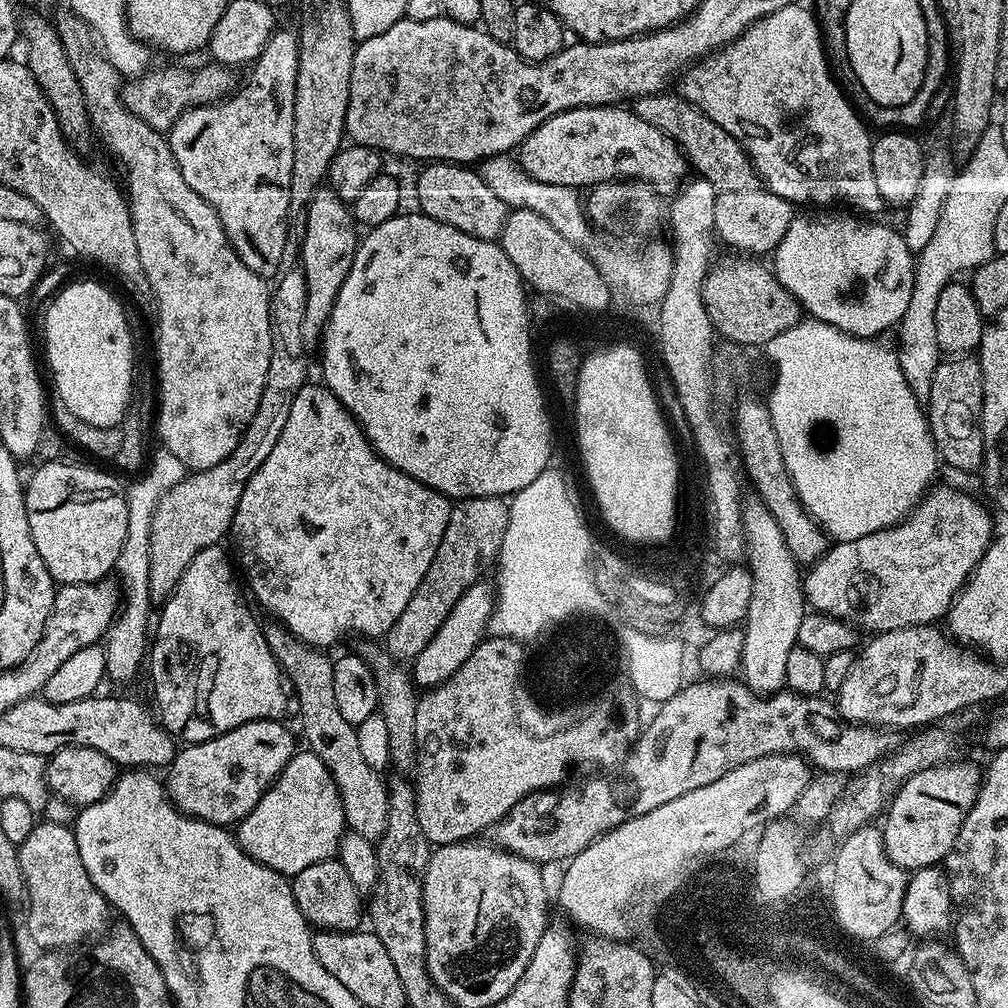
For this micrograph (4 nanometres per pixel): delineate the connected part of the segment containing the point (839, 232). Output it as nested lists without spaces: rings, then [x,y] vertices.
[[[808,210],[805,216],[793,215],[786,238],[777,246],[774,271],[778,282],[794,294],[801,309],[811,319],[821,320],[851,336],[876,338],[887,328],[895,329],[902,314],[910,306],[914,290],[914,253],[906,246],[903,235],[884,224],[875,224],[875,219],[853,214],[848,210]]]

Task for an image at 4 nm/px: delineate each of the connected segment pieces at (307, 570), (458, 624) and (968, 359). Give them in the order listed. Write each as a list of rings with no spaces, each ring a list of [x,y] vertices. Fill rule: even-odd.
[[[309,382],[309,383],[307,383],[307,384],[304,384],[304,385],[303,385],[303,386],[302,386],[302,390],[298,390],[298,398],[294,398],[294,406],[290,406],[290,419],[289,419],[289,420],[288,420],[288,421],[287,421],[287,422],[286,422],[286,430],[282,430],[282,435],[280,435],[280,436],[279,436],[279,437],[278,437],[278,442],[274,442],[274,450],[270,450],[270,455],[268,455],[268,457],[266,457],[266,462],[262,462],[262,466],[258,466],[258,470],[254,470],[254,474],[253,474],[253,475],[252,475],[252,477],[251,477],[251,478],[250,478],[250,482],[246,482],[246,490],[242,490],[242,498],[238,498],[238,510],[234,510],[234,518],[233,518],[233,519],[232,519],[232,526],[231,526],[231,529],[230,529],[230,540],[233,540],[233,542],[234,542],[234,543],[236,543],[236,556],[237,556],[237,557],[236,557],[236,556],[235,556],[235,559],[236,559],[236,560],[237,560],[237,561],[238,561],[238,564],[239,564],[239,560],[238,560],[238,559],[240,559],[240,564],[241,564],[241,566],[242,566],[242,567],[244,567],[244,576],[245,576],[245,578],[246,578],[246,579],[248,579],[248,584],[249,584],[249,586],[250,586],[250,587],[252,587],[252,592],[253,592],[253,594],[254,594],[254,595],[256,595],[256,600],[257,600],[257,602],[258,602],[258,603],[260,603],[260,604],[261,604],[261,606],[262,606],[262,607],[264,607],[264,608],[265,608],[265,610],[266,610],[266,611],[268,611],[268,612],[269,612],[269,614],[270,614],[270,615],[272,615],[272,616],[277,616],[277,618],[278,618],[278,619],[280,619],[280,620],[277,620],[277,621],[279,621],[279,623],[280,623],[280,624],[281,624],[281,625],[283,625],[283,627],[285,627],[285,628],[287,628],[287,630],[288,630],[288,632],[289,632],[289,633],[290,633],[290,634],[294,634],[294,635],[295,635],[295,636],[296,636],[296,637],[298,637],[298,639],[299,639],[299,640],[301,640],[301,641],[302,641],[302,642],[306,642],[306,643],[307,643],[307,644],[308,644],[308,645],[309,645],[309,646],[310,646],[310,647],[311,647],[311,648],[319,648],[319,649],[321,649],[321,650],[328,650],[328,647],[330,647],[330,646],[331,646],[331,644],[336,644],[336,643],[338,643],[338,642],[339,642],[339,640],[340,640],[340,639],[342,639],[342,638],[343,638],[343,636],[344,636],[344,635],[346,635],[346,634],[347,634],[347,632],[353,632],[353,634],[354,634],[354,635],[356,635],[356,636],[366,636],[366,637],[362,637],[362,638],[374,638],[374,637],[370,637],[370,636],[380,636],[380,638],[384,638],[384,637],[387,637],[387,634],[388,634],[388,631],[390,631],[390,630],[391,630],[391,629],[392,629],[392,627],[393,627],[393,626],[394,626],[394,622],[396,622],[396,621],[397,621],[397,620],[398,620],[398,614],[402,614],[402,610],[404,610],[404,609],[405,609],[405,608],[406,608],[406,602],[410,602],[410,598],[411,598],[411,597],[412,597],[412,595],[413,595],[413,594],[414,594],[414,590],[418,590],[418,586],[419,586],[419,585],[420,585],[420,583],[421,583],[421,582],[422,582],[422,578],[426,578],[426,570],[430,570],[430,562],[434,562],[434,554],[435,554],[435,553],[436,553],[436,551],[437,551],[437,550],[438,550],[438,542],[442,542],[442,534],[446,534],[446,522],[450,522],[450,514],[451,514],[451,513],[452,513],[452,505],[453,505],[453,501],[452,501],[452,500],[451,500],[451,499],[449,499],[449,497],[447,497],[447,496],[443,496],[443,494],[441,494],[441,493],[440,493],[440,492],[439,492],[439,491],[438,491],[438,490],[434,490],[434,489],[433,489],[433,488],[431,488],[431,487],[430,487],[430,486],[426,486],[426,485],[425,485],[425,484],[423,484],[423,483],[422,483],[422,482],[418,482],[418,481],[417,481],[417,480],[415,480],[415,479],[414,479],[414,478],[410,478],[410,474],[406,474],[406,473],[405,473],[405,472],[403,472],[403,471],[402,471],[402,470],[398,470],[398,469],[397,469],[397,468],[395,468],[395,467],[394,467],[394,466],[390,466],[390,465],[389,465],[389,464],[388,464],[388,463],[387,463],[387,462],[385,462],[385,461],[384,461],[384,459],[383,459],[383,458],[382,458],[382,457],[380,457],[380,455],[379,455],[379,454],[378,454],[378,453],[377,453],[377,452],[375,452],[375,450],[373,450],[373,449],[372,449],[372,443],[370,443],[370,441],[368,441],[368,439],[367,439],[367,438],[366,438],[366,434],[365,434],[365,433],[364,433],[364,432],[363,432],[363,430],[361,430],[361,429],[360,429],[360,423],[358,423],[358,422],[357,422],[357,421],[356,421],[356,420],[355,420],[355,418],[354,418],[354,417],[353,417],[353,416],[352,416],[352,415],[350,415],[350,414],[349,414],[349,413],[348,413],[348,411],[347,411],[347,410],[346,410],[346,406],[342,406],[342,402],[341,402],[341,401],[340,401],[340,399],[338,399],[338,398],[337,398],[337,396],[335,396],[335,395],[334,395],[334,393],[332,393],[332,392],[331,392],[331,390],[330,390],[330,389],[328,389],[328,388],[325,388],[325,387],[324,387],[324,385],[323,385],[323,383],[320,383],[320,382],[316,382],[316,384],[315,384],[315,382]]]
[[[477,582],[469,586],[466,594],[462,594],[462,598],[458,598],[454,610],[450,610],[446,622],[442,622],[438,634],[434,634],[434,638],[430,638],[426,650],[422,650],[422,654],[418,654],[415,660],[411,661],[411,679],[421,689],[434,688],[446,678],[450,678],[454,674],[454,670],[458,670],[458,666],[462,666],[462,662],[466,662],[466,658],[470,658],[470,654],[480,645],[480,641],[485,639],[490,628],[492,609],[496,606],[496,598],[493,585],[491,588],[490,585],[484,583]]]
[[[956,354],[951,358],[941,359],[934,370],[934,378],[930,378],[930,394],[926,401],[928,429],[932,432],[932,441],[945,465],[957,468],[960,472],[979,473],[984,466],[984,439],[980,429],[982,414],[982,370],[980,361],[972,354]]]

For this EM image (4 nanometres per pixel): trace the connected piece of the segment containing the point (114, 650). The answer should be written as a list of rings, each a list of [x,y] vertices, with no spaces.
[[[157,450],[153,456],[151,453],[146,471],[136,478],[141,480],[134,481],[130,486],[127,485],[126,542],[122,542],[122,554],[118,554],[118,562],[114,569],[122,599],[116,616],[108,628],[108,635],[102,641],[106,676],[109,681],[111,679],[132,680],[139,674],[143,664],[145,667],[146,657],[150,652],[148,615],[154,612],[154,605],[150,598],[150,522],[154,518],[154,510],[162,494],[166,494],[170,486],[178,486],[178,482],[182,482],[185,475],[186,465],[181,457],[173,452]]]

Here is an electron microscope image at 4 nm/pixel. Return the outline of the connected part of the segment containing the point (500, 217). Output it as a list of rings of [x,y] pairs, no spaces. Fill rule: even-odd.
[[[432,162],[421,168],[424,169],[421,170],[420,177],[416,180],[416,200],[420,203],[417,204],[419,211],[425,216],[434,218],[438,222],[446,222],[446,226],[454,226],[479,240],[495,241],[499,237],[510,209],[502,202],[502,198],[498,198],[498,194],[494,194],[494,190],[490,190],[490,186],[486,186],[479,171],[463,164],[447,162]]]

